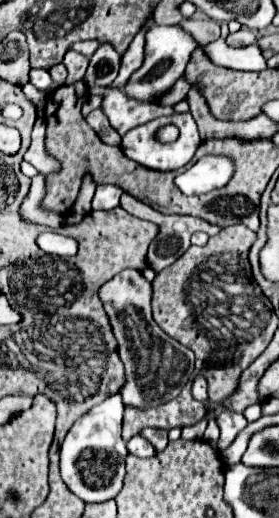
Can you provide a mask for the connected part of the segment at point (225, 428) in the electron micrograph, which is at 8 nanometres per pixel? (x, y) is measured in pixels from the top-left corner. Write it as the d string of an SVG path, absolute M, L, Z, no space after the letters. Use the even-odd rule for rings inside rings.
M224 410L218 414L218 426L220 426L220 440L218 440L218 450L224 452L236 438L236 434L248 424L244 414L234 412L234 410Z

